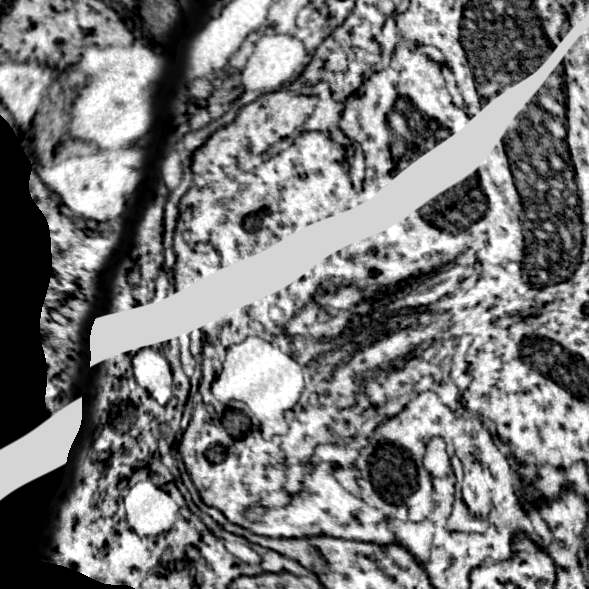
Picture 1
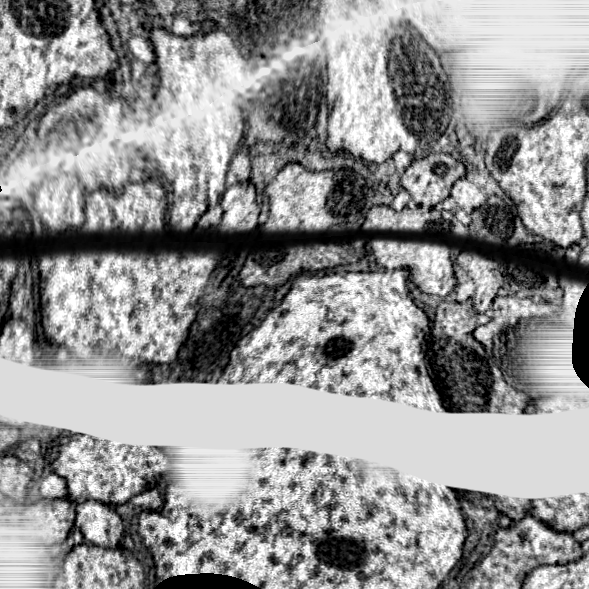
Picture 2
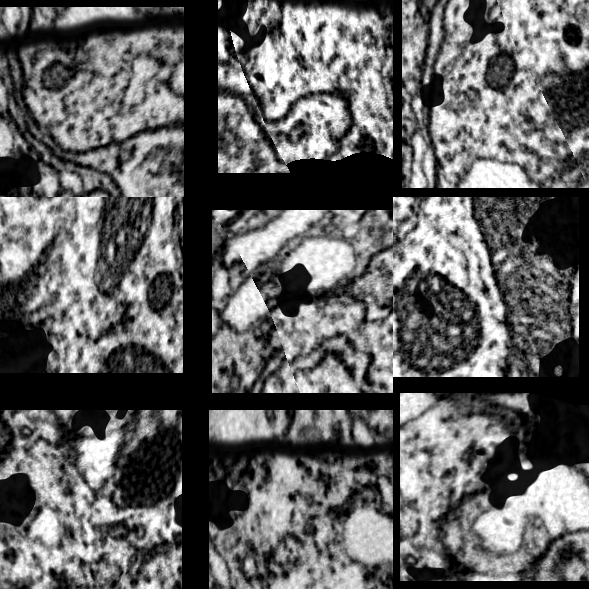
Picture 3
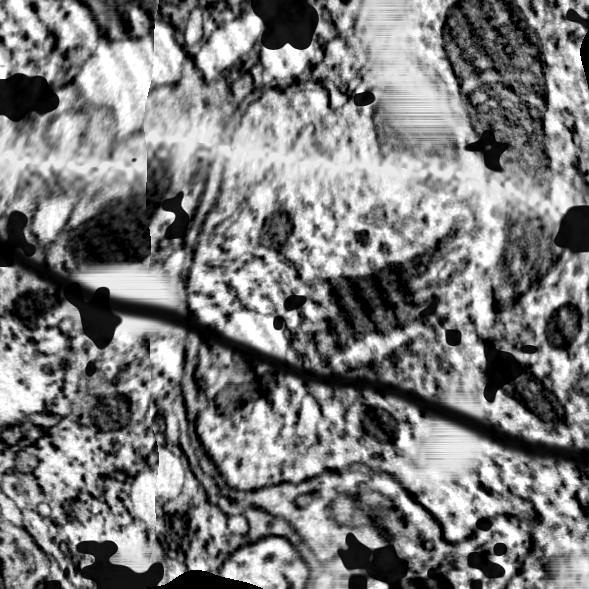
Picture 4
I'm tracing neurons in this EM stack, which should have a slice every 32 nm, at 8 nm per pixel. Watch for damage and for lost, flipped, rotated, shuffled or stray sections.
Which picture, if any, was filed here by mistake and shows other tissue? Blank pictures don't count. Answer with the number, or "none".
2

